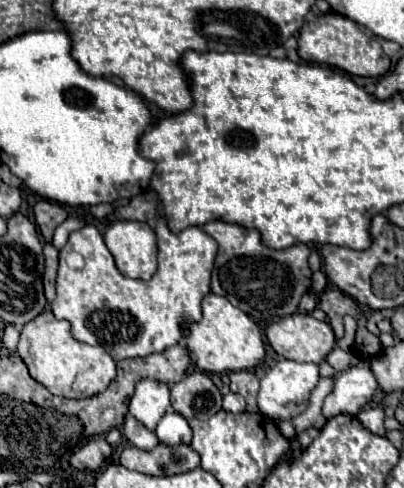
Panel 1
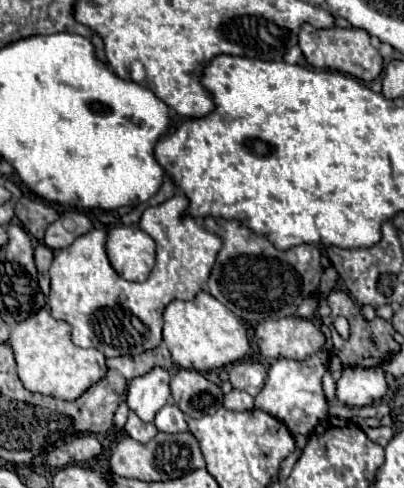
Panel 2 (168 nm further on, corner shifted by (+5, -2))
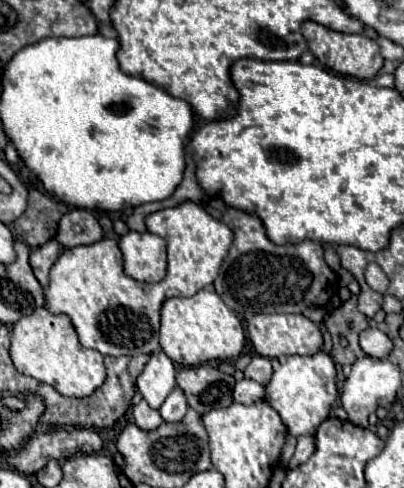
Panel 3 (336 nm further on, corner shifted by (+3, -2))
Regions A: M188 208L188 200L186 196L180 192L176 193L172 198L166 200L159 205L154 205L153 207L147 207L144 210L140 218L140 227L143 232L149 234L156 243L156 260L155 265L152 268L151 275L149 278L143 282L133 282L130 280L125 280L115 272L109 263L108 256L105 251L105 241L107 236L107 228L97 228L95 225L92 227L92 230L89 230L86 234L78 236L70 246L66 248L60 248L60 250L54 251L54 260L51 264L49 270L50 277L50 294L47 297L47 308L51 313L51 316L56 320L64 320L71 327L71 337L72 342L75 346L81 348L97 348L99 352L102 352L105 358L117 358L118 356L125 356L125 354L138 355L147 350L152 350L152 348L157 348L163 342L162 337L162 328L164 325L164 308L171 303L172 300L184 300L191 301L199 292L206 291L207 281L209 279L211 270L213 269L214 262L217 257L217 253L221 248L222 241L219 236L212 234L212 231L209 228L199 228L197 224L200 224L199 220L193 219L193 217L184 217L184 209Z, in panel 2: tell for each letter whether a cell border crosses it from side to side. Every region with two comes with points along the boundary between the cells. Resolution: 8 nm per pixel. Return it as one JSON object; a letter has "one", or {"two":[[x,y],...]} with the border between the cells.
{"A":"one"}

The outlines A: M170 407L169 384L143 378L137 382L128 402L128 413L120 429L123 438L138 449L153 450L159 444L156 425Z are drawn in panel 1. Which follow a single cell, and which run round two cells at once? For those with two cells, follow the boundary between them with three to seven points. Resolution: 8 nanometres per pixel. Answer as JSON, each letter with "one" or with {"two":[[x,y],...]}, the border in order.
{"A":{"two":[[128,411],[141,422],[154,431]]}}

